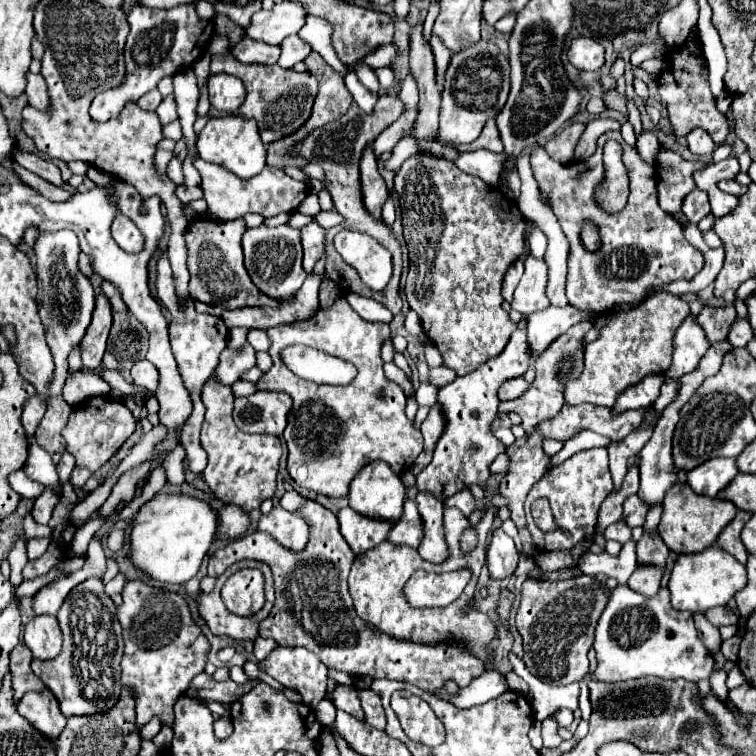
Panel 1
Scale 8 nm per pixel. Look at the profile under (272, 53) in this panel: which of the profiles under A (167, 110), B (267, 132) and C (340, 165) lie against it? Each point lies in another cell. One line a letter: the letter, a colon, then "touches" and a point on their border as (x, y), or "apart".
A: apart
B: touches (250, 63)
C: apart

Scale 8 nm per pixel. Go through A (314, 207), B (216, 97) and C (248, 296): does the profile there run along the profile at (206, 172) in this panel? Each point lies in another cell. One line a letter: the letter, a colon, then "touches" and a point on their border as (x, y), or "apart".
A: touches (301, 201)
B: apart
C: touches (230, 219)

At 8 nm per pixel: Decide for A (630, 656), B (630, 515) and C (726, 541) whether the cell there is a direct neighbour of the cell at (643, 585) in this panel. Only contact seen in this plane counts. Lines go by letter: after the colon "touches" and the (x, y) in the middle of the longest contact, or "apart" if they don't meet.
A: touches (642, 594)
B: apart
C: apart

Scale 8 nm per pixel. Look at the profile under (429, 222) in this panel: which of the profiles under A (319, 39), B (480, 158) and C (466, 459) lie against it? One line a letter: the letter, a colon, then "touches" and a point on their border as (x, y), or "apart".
A: apart
B: touches (474, 176)
C: touches (490, 358)

